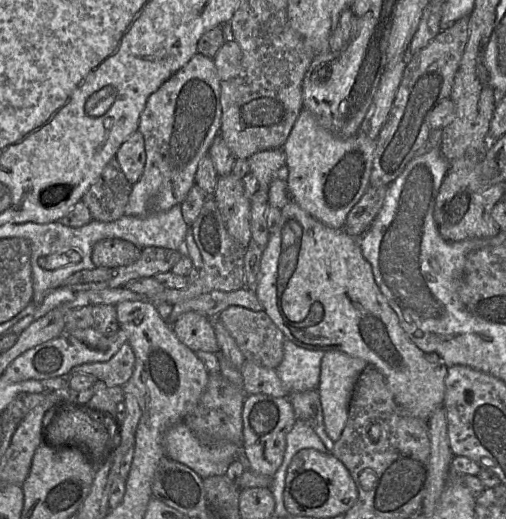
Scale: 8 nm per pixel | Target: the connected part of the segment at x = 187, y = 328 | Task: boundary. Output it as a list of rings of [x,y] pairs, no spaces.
[[[188,311],[178,316],[171,328],[178,339],[194,352],[219,353],[214,322],[208,316],[199,312]]]

